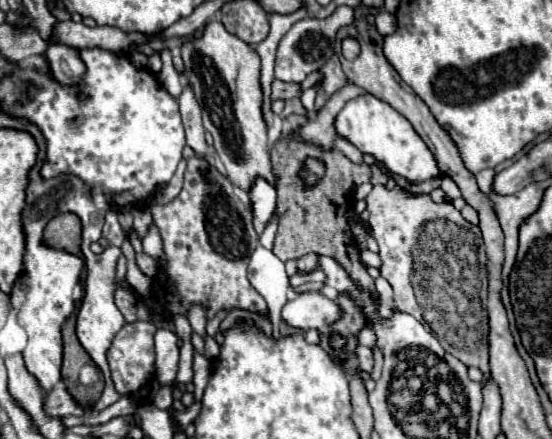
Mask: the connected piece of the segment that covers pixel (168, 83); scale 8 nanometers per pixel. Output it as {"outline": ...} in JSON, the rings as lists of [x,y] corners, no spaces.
{"outline":[[[164,48],[164,62],[162,64],[164,66],[158,74],[158,80],[174,98],[178,98],[182,94],[182,82],[180,82],[180,74],[172,66],[172,54],[170,54],[168,48]]]}

